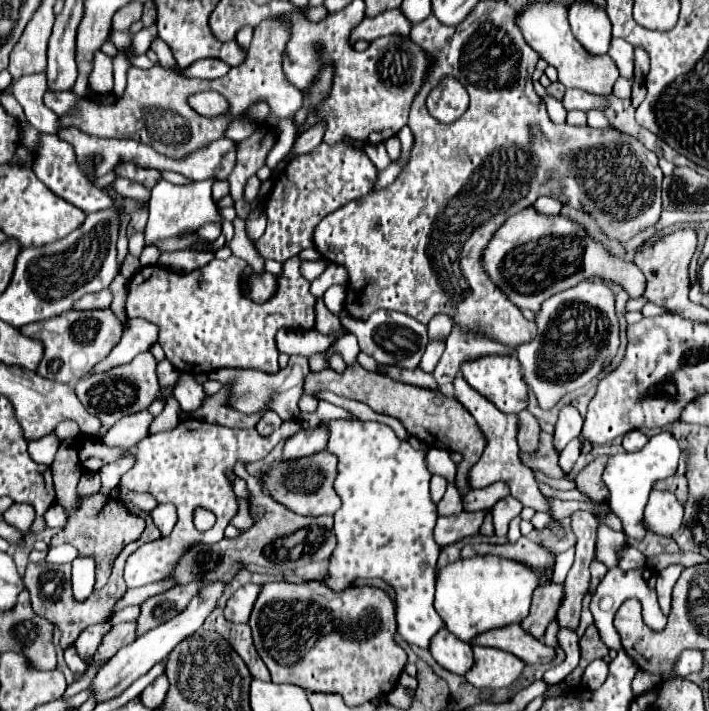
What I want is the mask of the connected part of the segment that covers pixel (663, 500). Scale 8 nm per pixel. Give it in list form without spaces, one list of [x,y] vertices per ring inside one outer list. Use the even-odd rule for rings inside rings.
[[[653,489],[645,507],[645,521],[651,531],[661,537],[671,537],[683,521],[683,505],[669,491]]]

